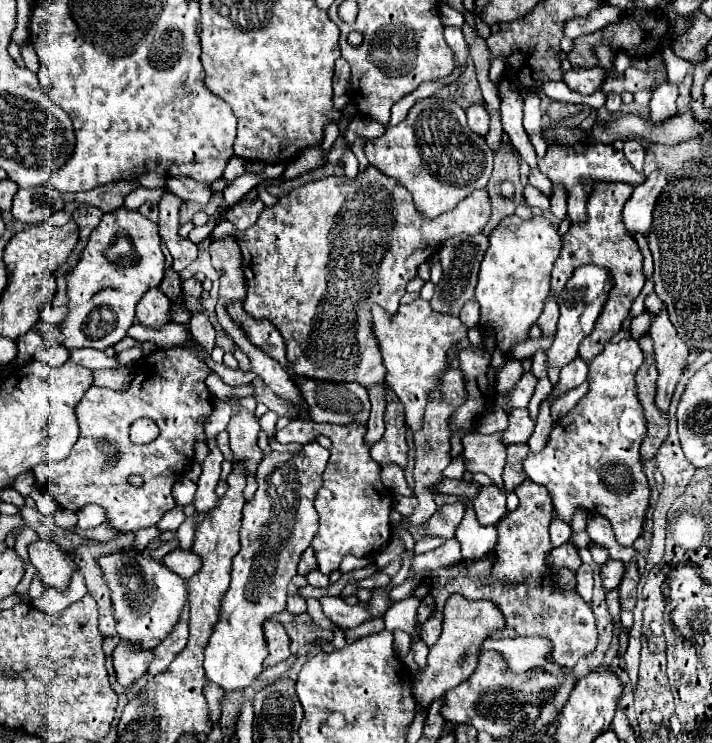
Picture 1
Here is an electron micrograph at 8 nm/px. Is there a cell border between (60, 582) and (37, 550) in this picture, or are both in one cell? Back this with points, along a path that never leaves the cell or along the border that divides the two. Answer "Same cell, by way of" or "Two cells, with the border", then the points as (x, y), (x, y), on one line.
Same cell, by way of (46, 569)

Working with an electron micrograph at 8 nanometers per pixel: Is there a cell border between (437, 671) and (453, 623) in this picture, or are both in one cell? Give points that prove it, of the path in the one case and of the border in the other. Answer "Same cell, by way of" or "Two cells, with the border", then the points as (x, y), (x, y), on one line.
Same cell, by way of (443, 647)

